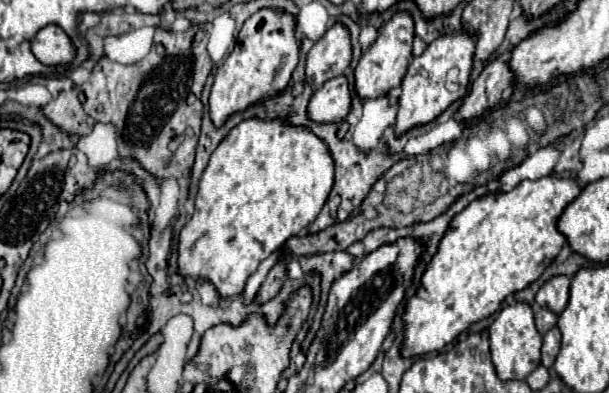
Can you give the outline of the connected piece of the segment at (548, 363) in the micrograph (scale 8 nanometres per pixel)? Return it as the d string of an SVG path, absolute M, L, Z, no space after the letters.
M554 327L554 329L550 329L550 331L544 335L544 345L542 345L542 365L548 367L548 369L552 369L558 351L560 351L560 331L558 331L558 327Z

